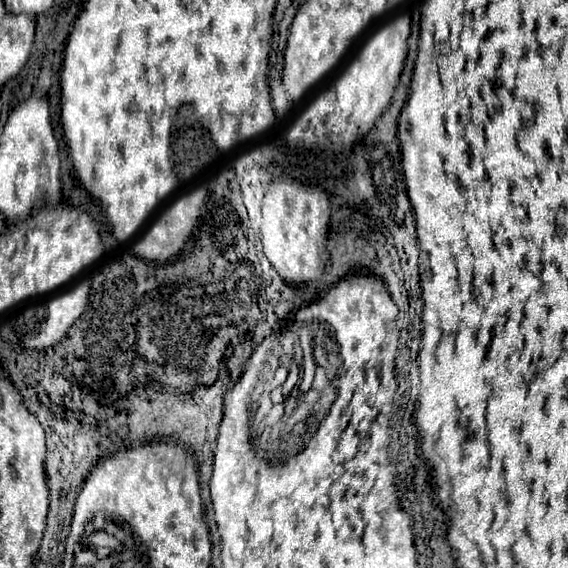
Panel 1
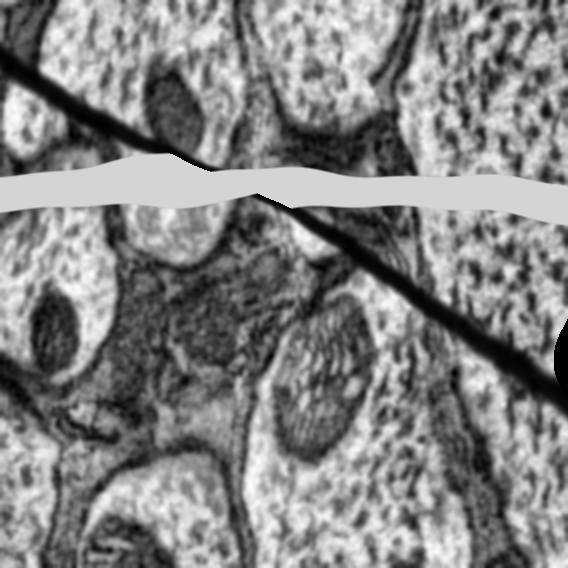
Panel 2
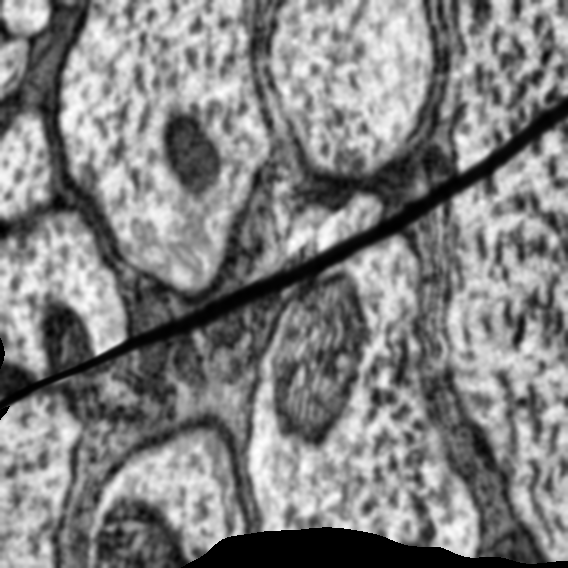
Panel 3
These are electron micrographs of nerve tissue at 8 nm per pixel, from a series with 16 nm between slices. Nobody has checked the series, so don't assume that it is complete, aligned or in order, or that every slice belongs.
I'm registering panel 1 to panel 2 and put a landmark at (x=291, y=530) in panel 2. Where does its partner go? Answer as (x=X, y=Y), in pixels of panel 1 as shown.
(x=255, y=535)

